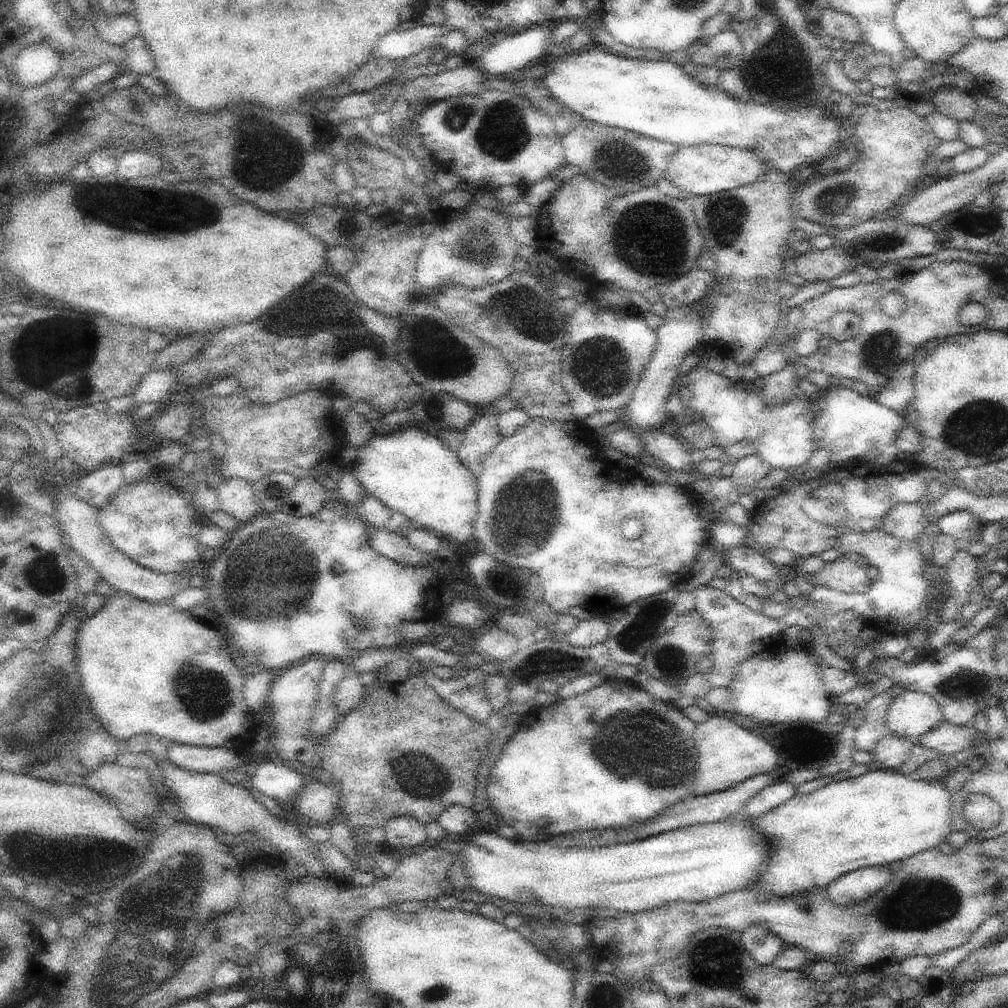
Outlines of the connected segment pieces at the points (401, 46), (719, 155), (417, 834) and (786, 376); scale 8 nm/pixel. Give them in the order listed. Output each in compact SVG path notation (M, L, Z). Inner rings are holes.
M419 23L412 30L400 31L394 29L381 38L375 48L376 57L388 57L397 61L399 58L408 58L426 49L438 47L445 49L449 54L468 56L468 35L462 30L452 27L449 29L444 23L439 25L424 25Z
M718 145L679 146L678 152L670 160L665 178L678 188L690 193L690 197L709 196L766 180L768 166L758 159L752 150Z
M400 816L388 822L383 828L386 832L386 843L394 850L414 850L416 847L424 848L428 842L427 826L410 816Z
M786 364L779 372L774 372L762 379L762 398L768 406L782 406L792 398L801 394L799 388L801 378L795 373L795 366Z

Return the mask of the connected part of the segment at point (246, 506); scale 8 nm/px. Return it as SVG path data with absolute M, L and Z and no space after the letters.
M230 478L217 489L220 509L236 521L246 524L260 514L260 502L254 494L253 484L242 478Z

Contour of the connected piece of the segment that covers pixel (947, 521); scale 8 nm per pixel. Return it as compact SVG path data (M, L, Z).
M952 510L937 521L943 534L952 536L955 540L970 540L971 543L978 538L984 526L978 521L974 514L968 510Z

